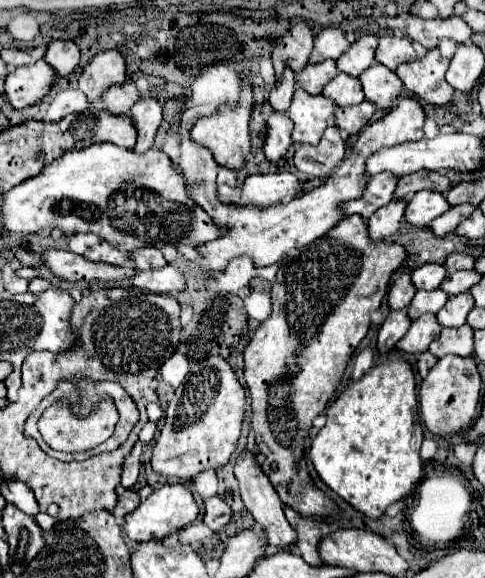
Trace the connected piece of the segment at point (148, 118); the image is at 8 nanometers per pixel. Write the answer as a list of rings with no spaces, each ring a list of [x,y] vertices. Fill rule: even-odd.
[[[143,98],[131,108],[129,116],[135,118],[135,128],[139,130],[139,138],[137,138],[137,144],[133,150],[143,152],[153,146],[155,132],[163,120],[161,112],[163,112],[163,108],[161,108],[159,100],[155,100],[155,98]]]

